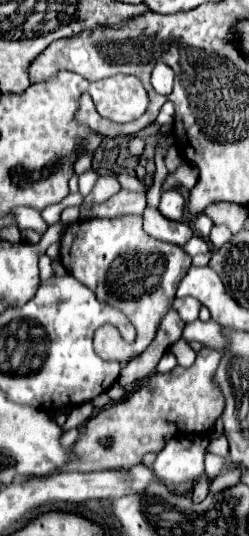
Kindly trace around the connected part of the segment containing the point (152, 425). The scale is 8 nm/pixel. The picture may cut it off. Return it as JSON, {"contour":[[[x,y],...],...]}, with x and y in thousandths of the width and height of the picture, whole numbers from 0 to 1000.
{"contour":[[[803,653],[755,690],[707,683],[651,698],[594,701],[562,728],[530,731],[506,746],[426,757],[345,787],[345,806],[289,832],[305,858],[265,869],[265,881],[361,881],[361,877],[490,877],[562,866],[586,843],[643,843],[683,817],[683,795],[739,810],[835,810],[851,791],[900,765],[900,743],[851,716],[851,701],[876,687],[884,660],[867,653]]]}

